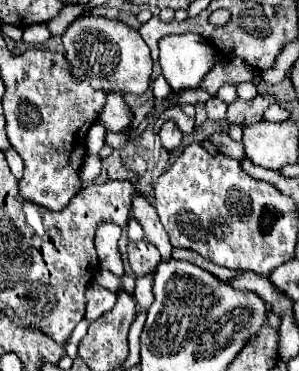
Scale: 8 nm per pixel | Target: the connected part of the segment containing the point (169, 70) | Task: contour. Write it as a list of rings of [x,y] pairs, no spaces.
[[[198,34],[164,36],[158,46],[162,75],[174,92],[198,88],[206,72],[216,64],[212,44]]]

